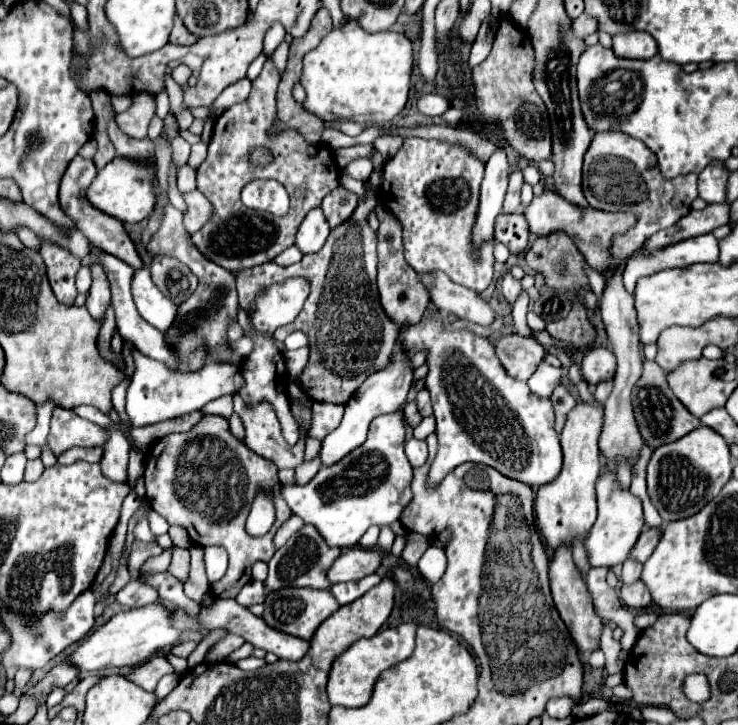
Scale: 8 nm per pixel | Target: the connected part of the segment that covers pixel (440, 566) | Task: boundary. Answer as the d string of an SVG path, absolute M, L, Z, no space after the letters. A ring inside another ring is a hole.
M431 544L431 546L425 550L425 554L421 556L421 560L419 560L419 564L417 564L417 570L419 570L421 578L423 578L429 586L433 586L435 582L441 580L441 576L443 576L443 572L445 572L445 564L447 564L447 558L445 558L443 548Z

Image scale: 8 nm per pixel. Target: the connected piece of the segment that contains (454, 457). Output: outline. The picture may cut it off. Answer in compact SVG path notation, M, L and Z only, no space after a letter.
M429 304L421 322L415 326L403 328L401 340L399 340L399 344L411 354L419 350L427 350L429 374L425 380L433 400L433 410L437 418L437 438L439 438L437 456L427 472L427 486L437 488L443 476L447 476L447 472L451 472L453 468L465 462L487 464L499 470L503 476L519 480L531 488L543 486L555 480L555 476L559 476L563 466L563 454L559 446L559 434L553 428L555 414L553 414L551 400L535 396L525 382L519 382L507 376L505 368L499 364L495 356L495 348L489 344L487 338L475 336L469 330L445 332L443 328L445 324L447 324L447 318L439 314L439 308L435 304Z

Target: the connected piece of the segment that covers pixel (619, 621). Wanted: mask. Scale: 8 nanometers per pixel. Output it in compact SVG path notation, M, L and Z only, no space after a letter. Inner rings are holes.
M591 568L585 576L587 580L587 588L593 596L593 604L595 604L595 612L603 622L613 622L619 628L623 628L623 638L621 638L621 646L625 652L631 652L631 648L635 646L637 634L635 634L635 626L633 626L633 612L627 610L621 600L617 590L613 590L607 582L605 582L605 574L607 568Z

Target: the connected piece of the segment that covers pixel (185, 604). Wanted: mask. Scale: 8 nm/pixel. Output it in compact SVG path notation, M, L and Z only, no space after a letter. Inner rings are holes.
M143 572L141 580L159 592L159 600L173 602L173 604L181 606L183 610L187 610L187 614L191 614L191 616L199 614L201 606L185 596L181 582L175 576L171 576L169 572Z

